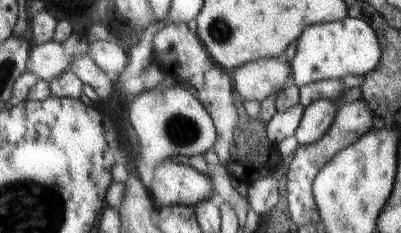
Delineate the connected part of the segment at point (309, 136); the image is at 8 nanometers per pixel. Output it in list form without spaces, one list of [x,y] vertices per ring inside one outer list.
[[[328,99],[313,101],[306,106],[294,135],[299,145],[310,145],[322,139],[334,125],[337,114],[338,111],[334,108],[332,101]]]

